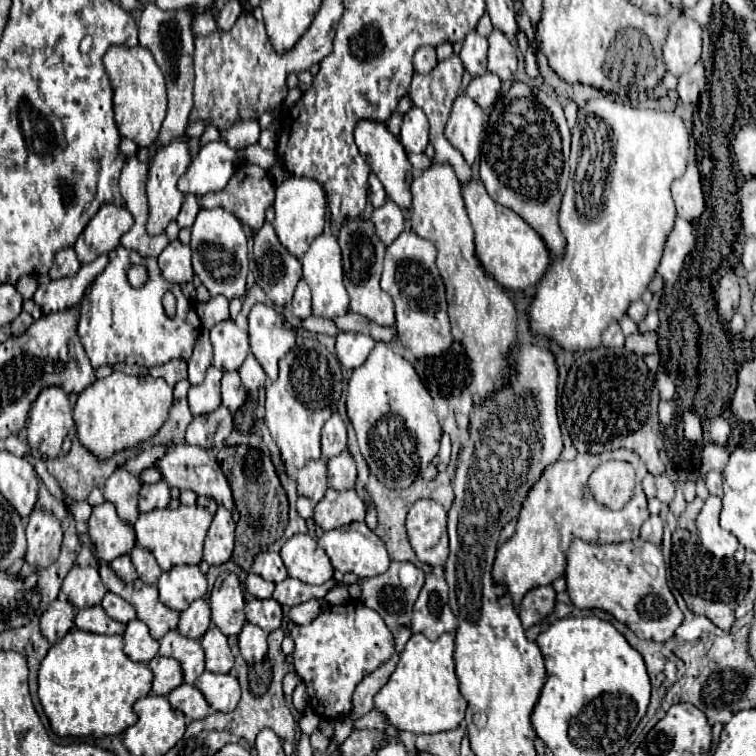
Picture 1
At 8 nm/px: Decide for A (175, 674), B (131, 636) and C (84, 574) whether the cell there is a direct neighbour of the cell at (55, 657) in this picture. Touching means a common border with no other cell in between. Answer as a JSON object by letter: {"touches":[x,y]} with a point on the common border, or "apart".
{"A":{"touches":[153,676]},"B":{"touches":[128,655]},"C":"apart"}

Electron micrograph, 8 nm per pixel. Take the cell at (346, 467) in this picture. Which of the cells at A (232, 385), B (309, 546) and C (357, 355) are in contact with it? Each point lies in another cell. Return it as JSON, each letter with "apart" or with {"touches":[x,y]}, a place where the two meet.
{"A":"apart","B":"apart","C":"apart"}

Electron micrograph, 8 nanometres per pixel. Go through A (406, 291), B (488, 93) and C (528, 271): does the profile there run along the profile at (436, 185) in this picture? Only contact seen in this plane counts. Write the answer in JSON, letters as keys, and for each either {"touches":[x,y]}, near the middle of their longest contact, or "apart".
{"A":{"touches":[440,276]},"B":"apart","C":{"touches":[474,245]}}

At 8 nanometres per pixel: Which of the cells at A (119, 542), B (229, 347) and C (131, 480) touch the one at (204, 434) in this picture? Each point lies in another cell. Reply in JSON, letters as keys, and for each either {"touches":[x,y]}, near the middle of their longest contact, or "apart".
{"A":"apart","B":"apart","C":"apart"}

